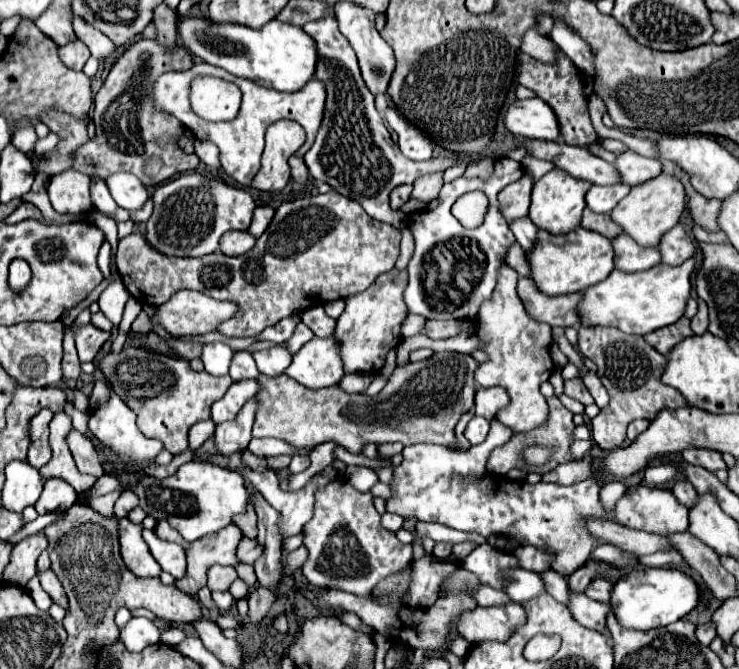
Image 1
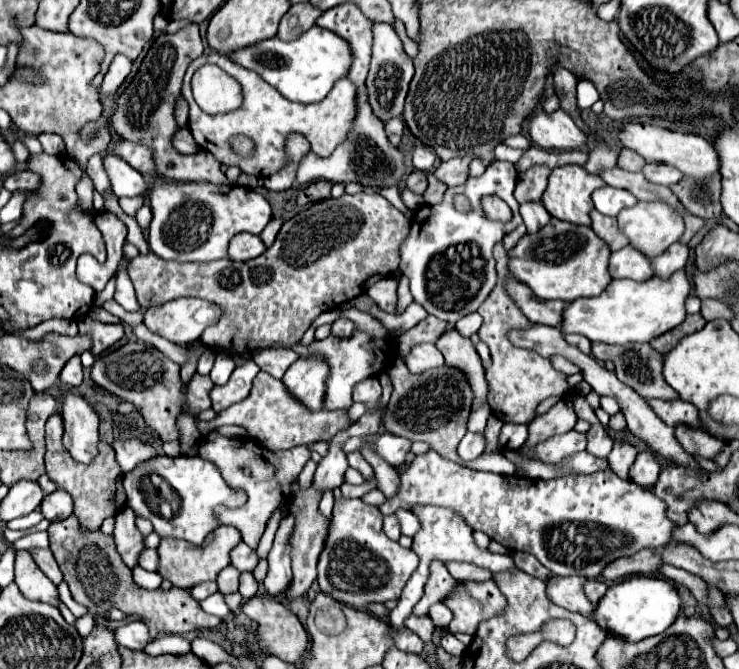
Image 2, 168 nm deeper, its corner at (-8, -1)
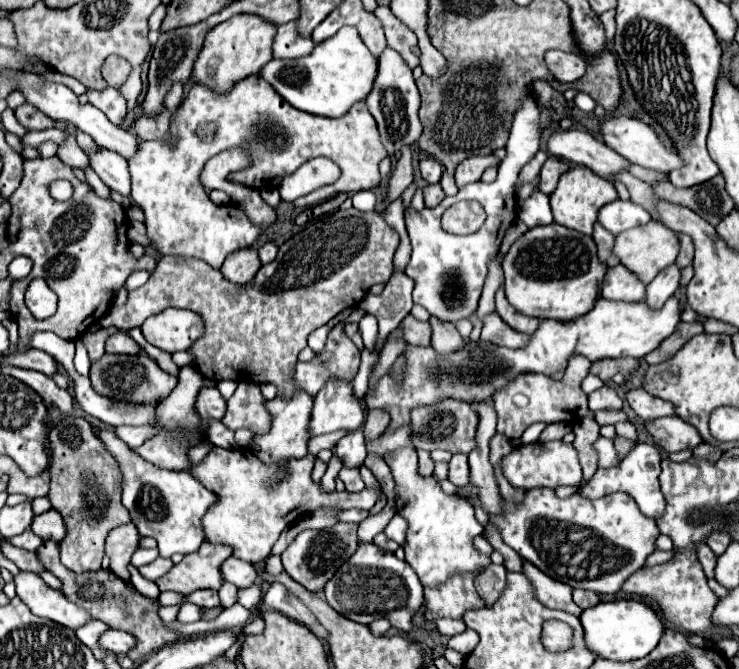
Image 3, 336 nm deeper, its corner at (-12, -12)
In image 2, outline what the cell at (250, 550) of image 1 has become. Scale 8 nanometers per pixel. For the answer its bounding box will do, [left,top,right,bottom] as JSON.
[230,543,258,571]

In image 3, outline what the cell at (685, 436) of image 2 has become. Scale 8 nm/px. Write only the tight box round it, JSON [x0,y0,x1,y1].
[646,416,702,452]

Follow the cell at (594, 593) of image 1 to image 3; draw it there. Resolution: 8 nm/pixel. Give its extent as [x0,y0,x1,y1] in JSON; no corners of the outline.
[574,590,600,610]

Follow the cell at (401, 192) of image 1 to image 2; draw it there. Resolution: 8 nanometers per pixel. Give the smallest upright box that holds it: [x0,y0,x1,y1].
[406,171,428,195]

